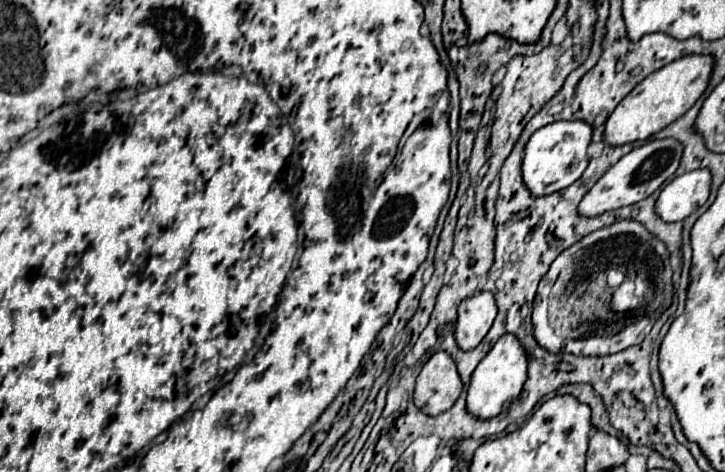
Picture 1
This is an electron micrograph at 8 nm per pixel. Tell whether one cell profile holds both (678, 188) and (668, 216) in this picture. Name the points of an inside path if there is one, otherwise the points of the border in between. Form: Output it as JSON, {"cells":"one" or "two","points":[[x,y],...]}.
{"cells":"one","points":[[667,215]]}

